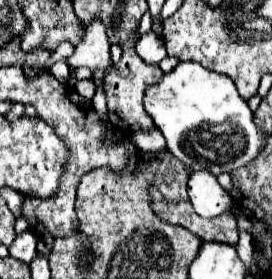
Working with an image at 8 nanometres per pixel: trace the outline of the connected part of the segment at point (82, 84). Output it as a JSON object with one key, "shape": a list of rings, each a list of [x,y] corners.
{"shape":[[[92,79],[79,81],[74,89],[79,95],[89,100],[91,100],[95,94],[95,84]]]}

